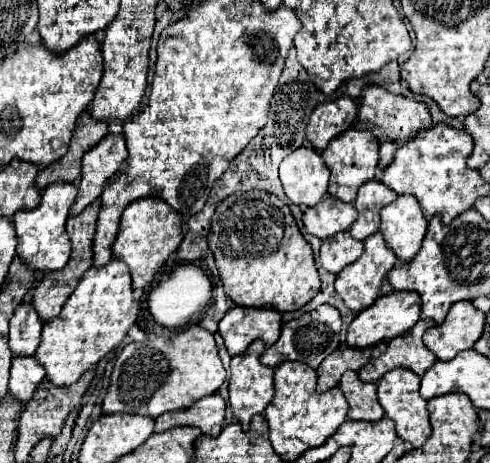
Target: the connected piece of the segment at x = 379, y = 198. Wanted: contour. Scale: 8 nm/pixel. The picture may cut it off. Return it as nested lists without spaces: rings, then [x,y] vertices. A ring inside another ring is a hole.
[[[380,181],[364,183],[354,201],[358,209],[358,219],[350,227],[350,235],[358,241],[364,241],[368,235],[376,233],[380,229],[380,209],[392,203],[396,197],[398,195]]]

